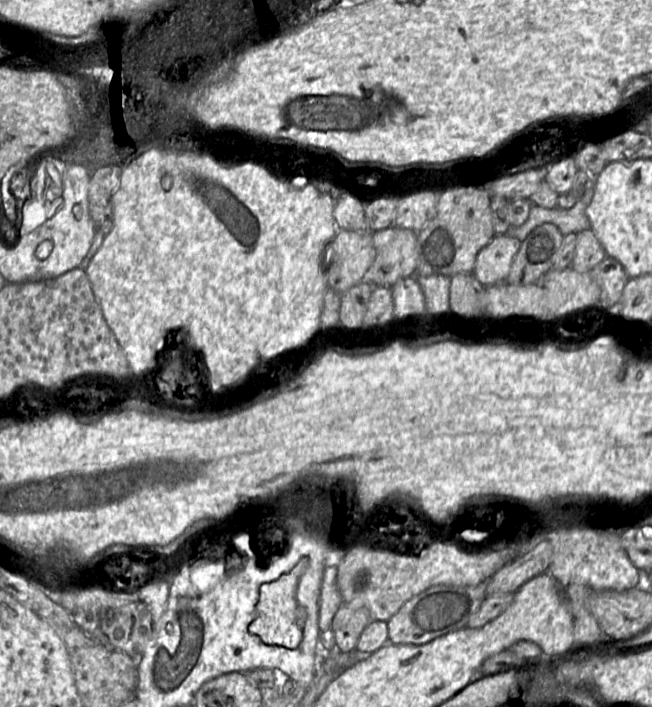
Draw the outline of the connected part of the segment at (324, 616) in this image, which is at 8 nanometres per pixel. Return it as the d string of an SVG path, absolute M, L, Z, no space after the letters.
M326 567L318 597L318 628L320 632L331 629L333 617L343 604L337 585L337 568Z

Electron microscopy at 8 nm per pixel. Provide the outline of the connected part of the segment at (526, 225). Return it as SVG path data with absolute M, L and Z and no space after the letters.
M590 187L570 209L543 208L533 204L528 219L521 226L510 228L507 234L522 242L536 227L544 223L555 225L564 236L591 229L590 221L586 216L586 208L593 195L594 187Z

